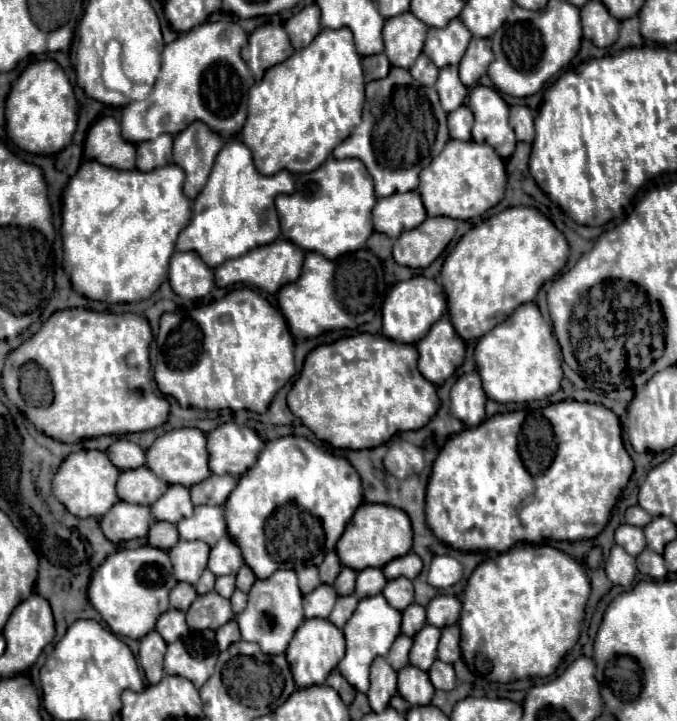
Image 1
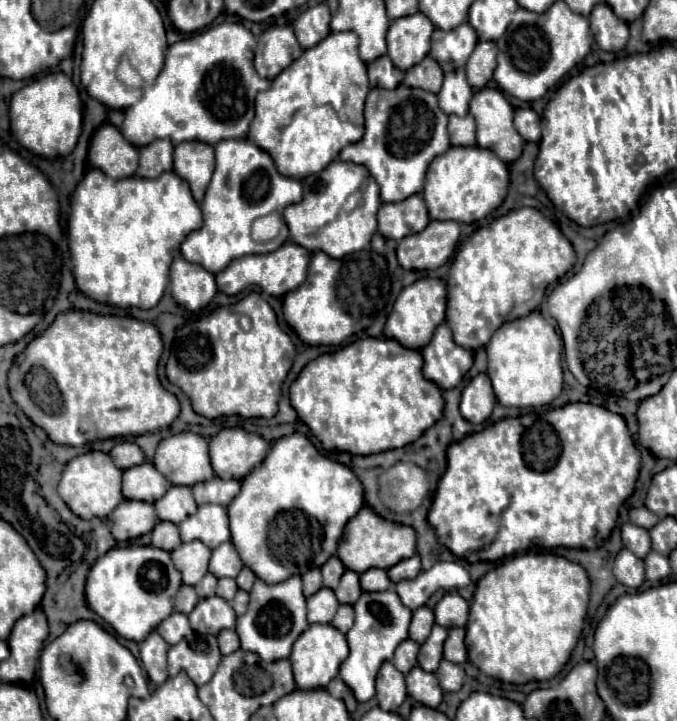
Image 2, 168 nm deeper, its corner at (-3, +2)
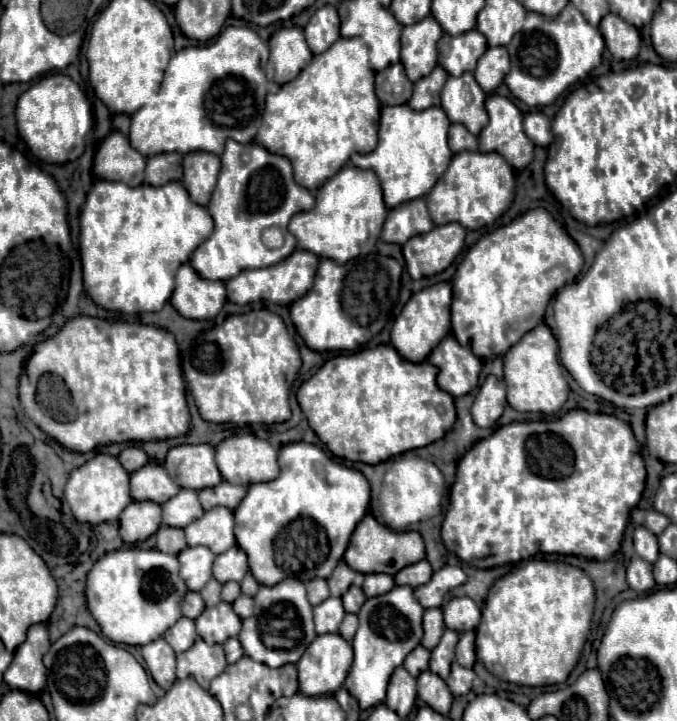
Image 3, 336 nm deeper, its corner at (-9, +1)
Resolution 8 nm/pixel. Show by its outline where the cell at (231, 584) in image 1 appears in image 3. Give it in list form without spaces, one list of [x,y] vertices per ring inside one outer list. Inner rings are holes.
[[[227,582],[227,584],[223,584],[221,598],[223,598],[225,602],[233,602],[239,594],[241,594],[241,588],[239,588],[239,584],[237,584],[237,582]]]

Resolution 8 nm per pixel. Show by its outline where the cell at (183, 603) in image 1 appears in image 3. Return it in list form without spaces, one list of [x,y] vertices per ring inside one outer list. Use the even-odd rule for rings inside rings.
[[[187,592],[185,600],[183,600],[183,616],[195,620],[201,614],[201,610],[205,610],[203,598],[197,592]]]

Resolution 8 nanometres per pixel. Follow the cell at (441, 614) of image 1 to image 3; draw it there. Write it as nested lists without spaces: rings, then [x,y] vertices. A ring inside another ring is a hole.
[[[453,598],[445,608],[445,626],[457,632],[475,630],[481,620],[481,610],[471,598]]]

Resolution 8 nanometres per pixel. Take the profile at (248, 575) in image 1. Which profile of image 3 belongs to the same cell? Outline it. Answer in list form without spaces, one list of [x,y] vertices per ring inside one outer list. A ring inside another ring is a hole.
[[[247,572],[245,578],[241,580],[241,592],[243,592],[243,594],[249,594],[249,596],[255,596],[257,590],[259,590],[259,582],[253,578],[251,572]]]

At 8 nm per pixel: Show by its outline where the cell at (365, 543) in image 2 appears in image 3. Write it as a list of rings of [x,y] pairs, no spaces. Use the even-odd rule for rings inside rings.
[[[367,514],[357,524],[357,530],[353,532],[353,538],[345,550],[345,562],[349,562],[349,566],[361,574],[381,572],[381,574],[395,576],[401,568],[419,562],[421,558],[425,558],[425,546],[419,532],[393,532],[381,526],[371,514]]]

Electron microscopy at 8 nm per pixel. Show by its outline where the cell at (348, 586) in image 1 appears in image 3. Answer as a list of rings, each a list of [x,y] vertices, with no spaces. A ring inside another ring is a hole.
[[[353,584],[353,586],[347,590],[347,594],[345,594],[341,600],[343,600],[345,612],[353,612],[353,614],[357,614],[357,610],[363,606],[363,602],[365,602],[367,598],[365,598],[363,590],[361,590],[357,584]]]

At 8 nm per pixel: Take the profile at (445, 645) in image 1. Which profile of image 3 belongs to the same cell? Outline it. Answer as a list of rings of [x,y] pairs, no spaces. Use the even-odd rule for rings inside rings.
[[[465,632],[459,636],[459,644],[457,644],[457,662],[461,666],[469,666],[473,668],[475,664],[475,632]]]

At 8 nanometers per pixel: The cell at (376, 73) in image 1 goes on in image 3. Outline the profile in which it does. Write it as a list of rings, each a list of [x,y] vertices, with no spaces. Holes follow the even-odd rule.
[[[393,64],[375,76],[375,88],[377,98],[383,106],[399,106],[407,104],[413,94],[413,84],[405,76],[405,70],[401,64]]]

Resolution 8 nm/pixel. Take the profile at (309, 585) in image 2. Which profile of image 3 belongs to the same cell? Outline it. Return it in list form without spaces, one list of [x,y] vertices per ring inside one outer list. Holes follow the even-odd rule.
[[[315,578],[311,582],[307,582],[307,598],[313,606],[321,604],[325,598],[329,598],[329,588],[327,582],[323,578]]]

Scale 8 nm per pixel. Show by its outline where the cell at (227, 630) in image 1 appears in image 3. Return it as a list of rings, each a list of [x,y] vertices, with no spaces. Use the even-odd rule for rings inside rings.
[[[229,638],[225,644],[223,644],[223,650],[225,650],[225,656],[227,656],[227,662],[233,664],[237,662],[241,656],[243,656],[243,648],[239,644],[237,638]]]

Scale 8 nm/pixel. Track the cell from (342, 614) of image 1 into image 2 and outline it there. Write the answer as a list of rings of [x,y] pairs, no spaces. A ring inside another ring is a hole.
[[[339,605],[331,625],[337,627],[341,633],[347,633],[351,629],[351,625],[353,625],[353,607],[351,605]]]

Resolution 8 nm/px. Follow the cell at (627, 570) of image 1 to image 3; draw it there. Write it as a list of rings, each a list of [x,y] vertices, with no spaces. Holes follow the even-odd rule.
[[[633,558],[631,564],[627,566],[627,584],[635,592],[649,592],[655,586],[651,564],[645,562],[643,558]]]

